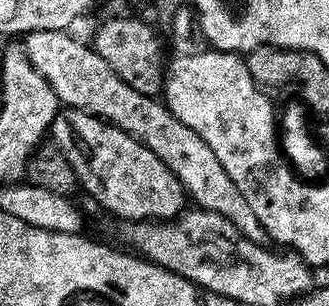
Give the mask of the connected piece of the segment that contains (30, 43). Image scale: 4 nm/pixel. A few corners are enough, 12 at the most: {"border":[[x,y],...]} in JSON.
{"border":[[64,30],[24,38],[59,103],[133,134],[195,207],[268,235],[208,144]]}

